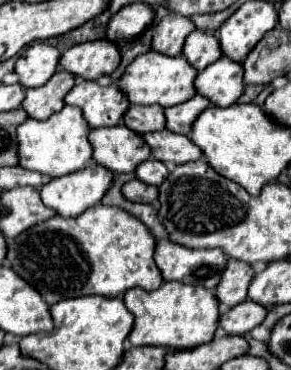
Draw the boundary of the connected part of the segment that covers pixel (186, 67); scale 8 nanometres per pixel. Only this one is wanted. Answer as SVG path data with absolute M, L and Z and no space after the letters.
M150 50L138 56L126 68L126 74L122 76L122 90L126 98L130 100L130 104L144 104L144 106L160 104L162 108L168 108L196 96L196 88L194 88L196 76L198 76L198 70L190 66L184 56L166 56L166 54Z

